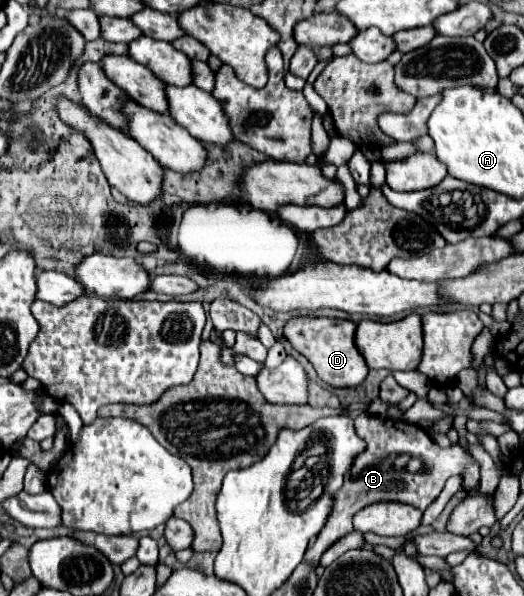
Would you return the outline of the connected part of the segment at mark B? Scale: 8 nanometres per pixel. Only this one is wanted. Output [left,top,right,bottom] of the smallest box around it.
[306,413,480,563]

